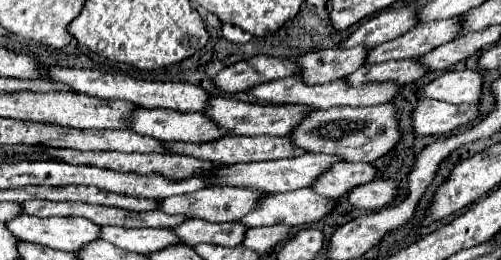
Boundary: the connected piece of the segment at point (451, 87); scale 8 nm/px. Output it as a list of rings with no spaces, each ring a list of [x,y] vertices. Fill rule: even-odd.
[[[453,70],[437,76],[425,86],[423,94],[427,98],[445,100],[451,104],[471,104],[481,100],[483,74],[479,70]]]

